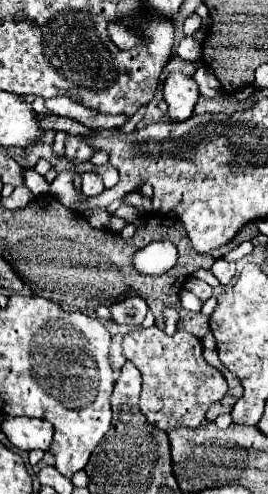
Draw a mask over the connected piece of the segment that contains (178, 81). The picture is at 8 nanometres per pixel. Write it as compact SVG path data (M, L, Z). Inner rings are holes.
M172 71L164 81L164 101L168 103L168 117L172 121L184 121L192 117L198 85L192 77L186 77L182 71Z

